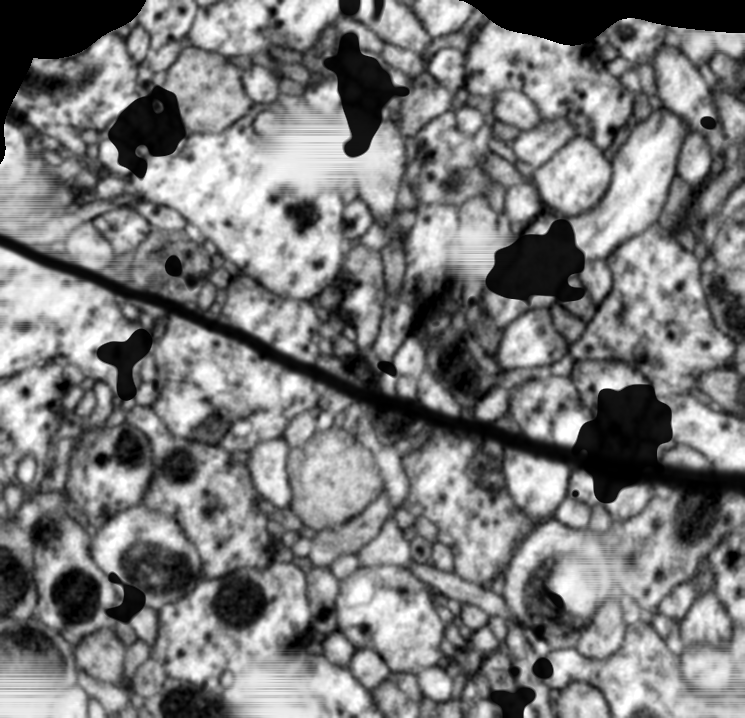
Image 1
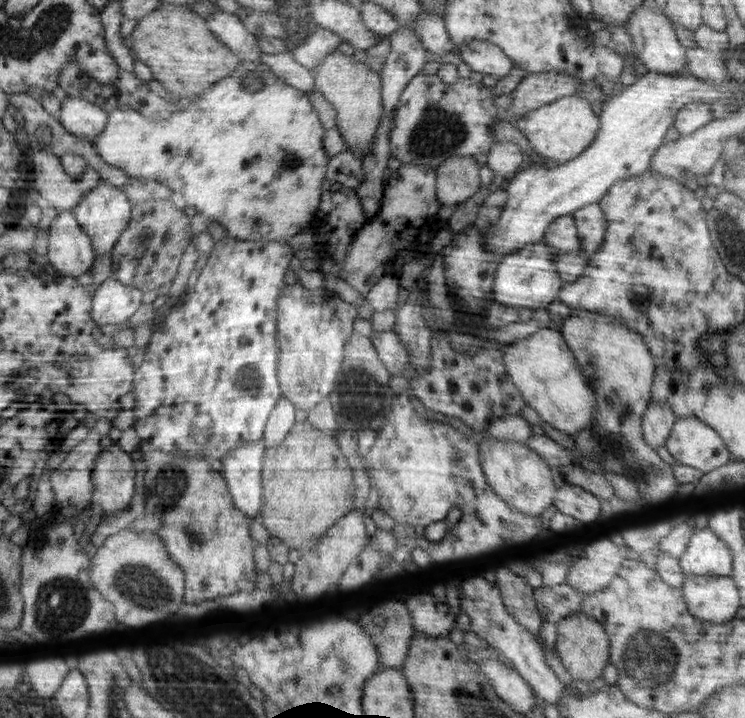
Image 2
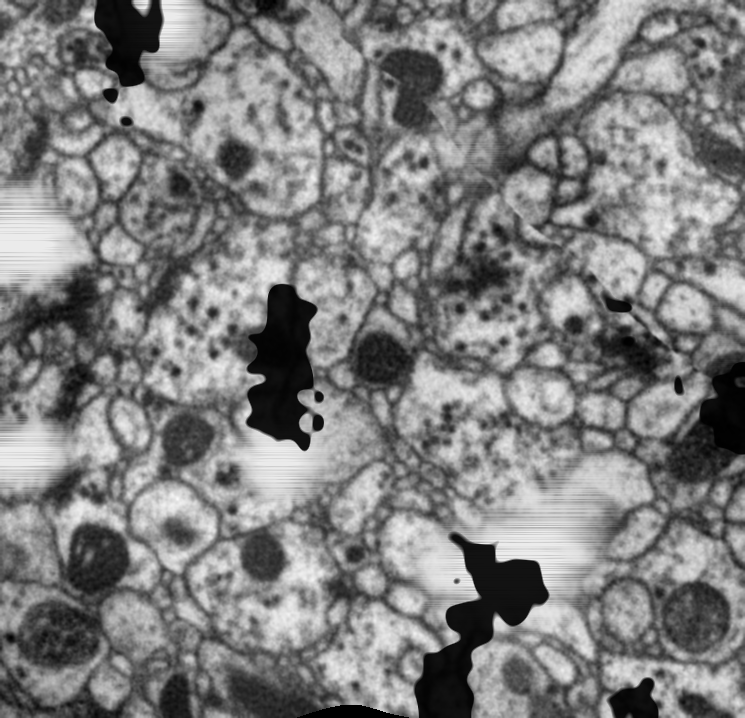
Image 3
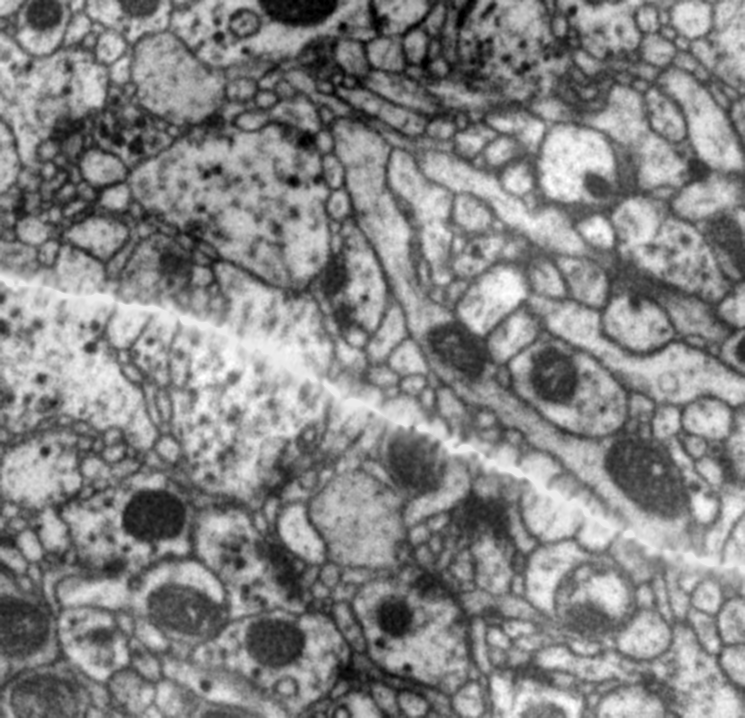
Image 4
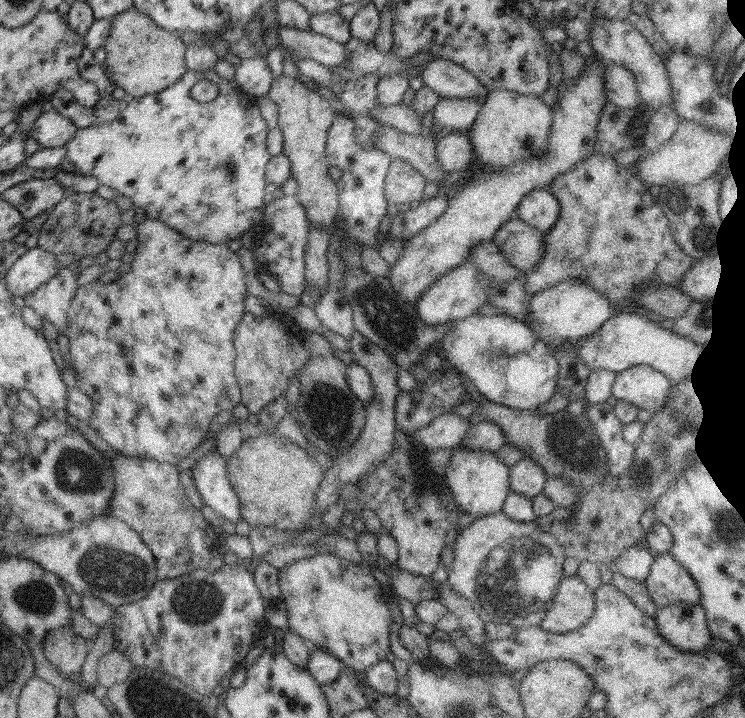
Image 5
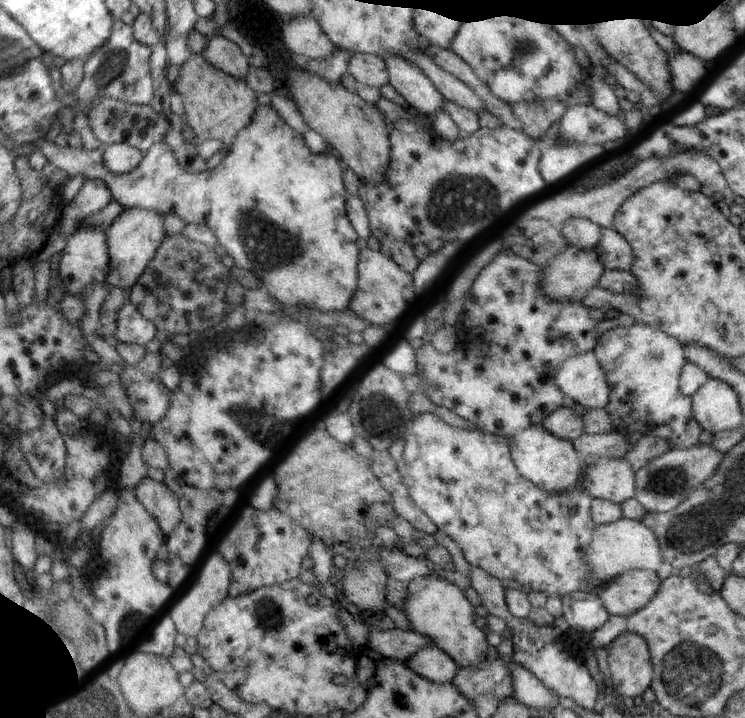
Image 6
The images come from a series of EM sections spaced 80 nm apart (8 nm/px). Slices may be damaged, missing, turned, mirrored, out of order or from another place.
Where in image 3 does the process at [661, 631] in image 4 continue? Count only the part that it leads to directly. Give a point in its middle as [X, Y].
[637, 536]

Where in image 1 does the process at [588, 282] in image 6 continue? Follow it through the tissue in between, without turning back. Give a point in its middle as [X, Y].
[535, 339]

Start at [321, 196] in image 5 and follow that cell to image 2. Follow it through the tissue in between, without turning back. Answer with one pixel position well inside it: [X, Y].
[355, 89]

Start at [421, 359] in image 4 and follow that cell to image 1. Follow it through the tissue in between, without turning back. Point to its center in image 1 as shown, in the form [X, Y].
[409, 360]

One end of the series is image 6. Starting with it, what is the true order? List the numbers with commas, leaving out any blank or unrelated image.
6, 3, 2, 1, 5, 4

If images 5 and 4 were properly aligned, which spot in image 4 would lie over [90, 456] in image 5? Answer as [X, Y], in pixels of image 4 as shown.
[162, 493]

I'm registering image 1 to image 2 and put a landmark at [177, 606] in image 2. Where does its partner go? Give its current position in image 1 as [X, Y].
[189, 582]

